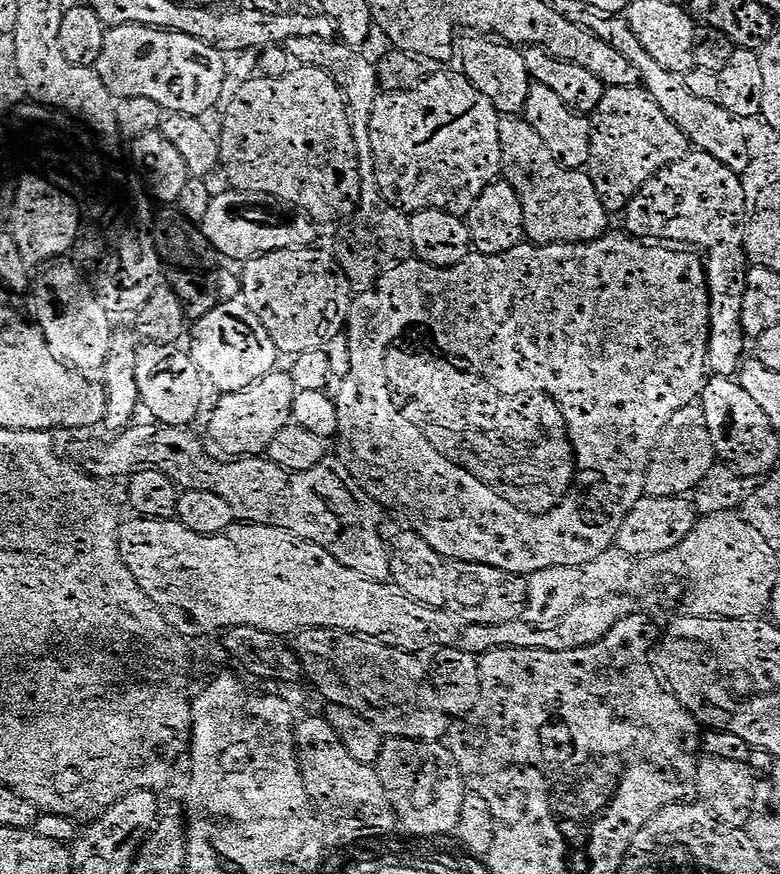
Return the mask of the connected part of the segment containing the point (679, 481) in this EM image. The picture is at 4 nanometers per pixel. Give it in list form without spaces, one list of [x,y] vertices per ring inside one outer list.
[[[703,403],[688,404],[670,422],[666,422],[666,430],[662,430],[660,445],[652,455],[648,466],[649,496],[683,497],[691,490],[699,489],[700,483],[706,478],[707,471],[718,460],[718,443],[715,435],[708,434],[708,412]]]

